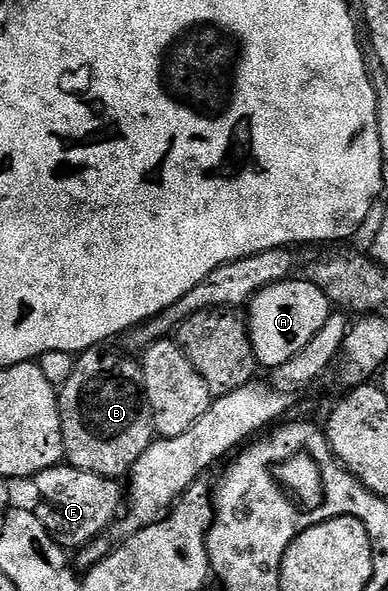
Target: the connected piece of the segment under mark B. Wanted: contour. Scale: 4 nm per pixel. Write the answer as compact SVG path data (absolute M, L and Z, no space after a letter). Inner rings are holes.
M88 350L76 359L73 375L58 389L63 450L70 467L92 472L104 478L123 478L145 454L153 442L155 427L151 425L151 411L147 405L147 395L143 392L143 369L138 363L126 360L115 352Z

